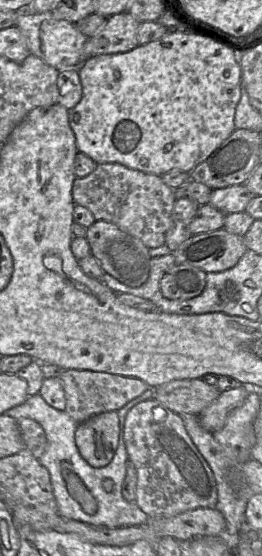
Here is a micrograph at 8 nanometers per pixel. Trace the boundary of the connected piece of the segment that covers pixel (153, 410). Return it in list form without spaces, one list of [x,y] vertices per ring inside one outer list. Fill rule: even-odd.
[[[156,399],[136,404],[127,413],[124,442],[137,471],[136,504],[148,517],[171,517],[197,508],[215,508],[214,474],[189,437],[180,415]]]

